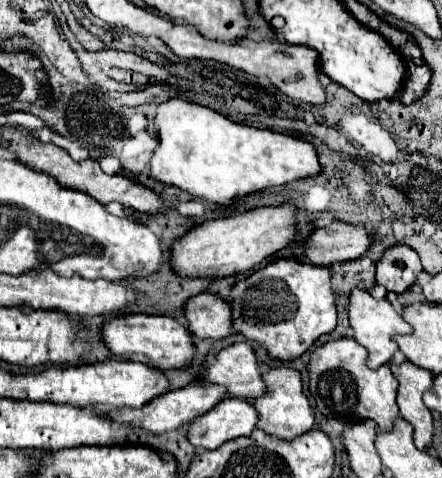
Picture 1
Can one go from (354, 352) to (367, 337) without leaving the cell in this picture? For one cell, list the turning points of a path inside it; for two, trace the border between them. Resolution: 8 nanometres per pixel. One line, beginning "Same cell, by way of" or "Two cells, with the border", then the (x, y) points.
Two cells, with the border (351, 336), (358, 343), (360, 343), (362, 347), (366, 348), (366, 351), (368, 352), (366, 365), (370, 369), (378, 369), (378, 367), (388, 364)

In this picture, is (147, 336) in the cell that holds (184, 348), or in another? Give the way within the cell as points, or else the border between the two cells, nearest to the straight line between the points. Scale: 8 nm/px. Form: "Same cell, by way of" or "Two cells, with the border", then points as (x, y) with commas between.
Same cell, by way of (166, 348), (147, 335)

